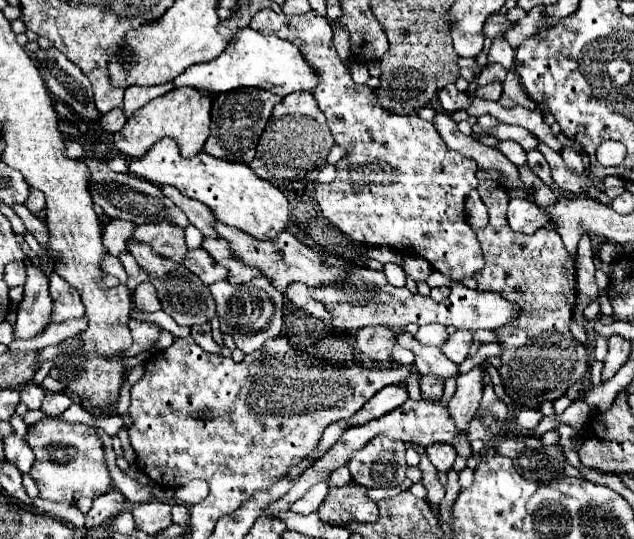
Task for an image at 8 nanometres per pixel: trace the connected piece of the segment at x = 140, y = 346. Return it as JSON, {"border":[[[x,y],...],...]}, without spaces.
{"border":[[[137,319],[129,321],[129,329],[131,329],[131,335],[133,335],[133,347],[129,351],[131,357],[147,351],[153,343],[157,343],[159,333],[161,333],[159,325],[149,323],[149,321],[137,321]]]}

